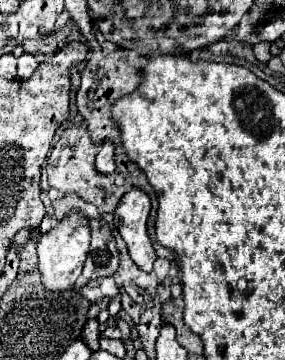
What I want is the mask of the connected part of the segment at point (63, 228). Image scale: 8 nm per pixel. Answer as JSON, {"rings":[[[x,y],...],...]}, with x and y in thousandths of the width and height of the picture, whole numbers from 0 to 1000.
{"rings":[[[249,589],[228,611],[200,617],[165,650],[151,650],[130,678],[151,800],[165,800],[165,811],[249,806],[284,761],[305,694],[312,694],[312,611],[284,589]]]}

